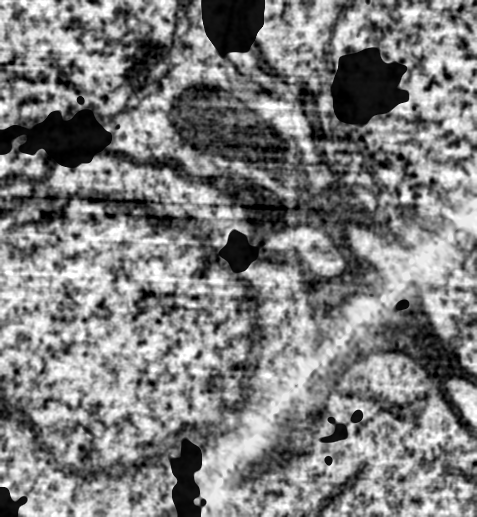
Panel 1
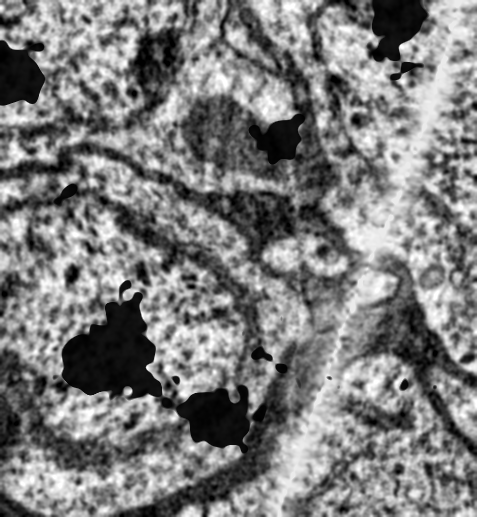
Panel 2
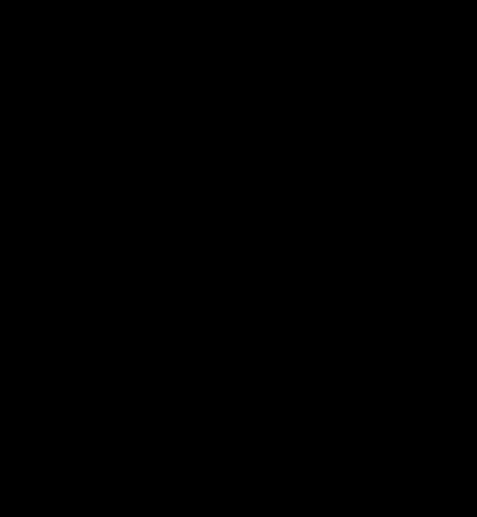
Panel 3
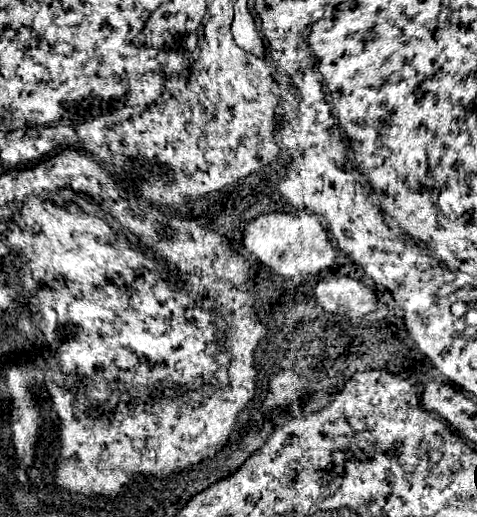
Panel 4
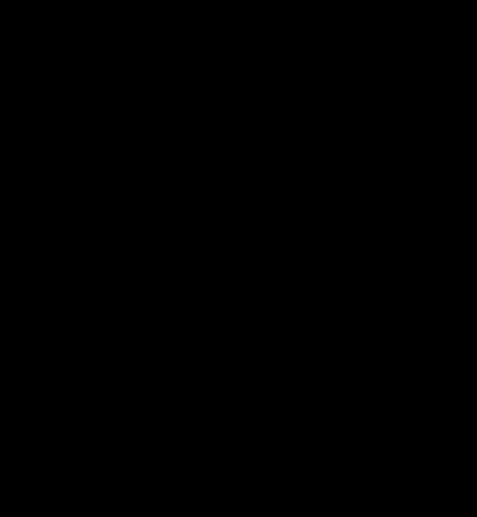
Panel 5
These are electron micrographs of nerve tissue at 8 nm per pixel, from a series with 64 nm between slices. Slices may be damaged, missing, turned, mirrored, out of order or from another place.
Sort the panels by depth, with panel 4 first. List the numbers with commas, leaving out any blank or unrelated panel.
4, 2, 1

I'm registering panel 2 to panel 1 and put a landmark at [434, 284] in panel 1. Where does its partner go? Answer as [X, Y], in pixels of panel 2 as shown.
[434, 274]

